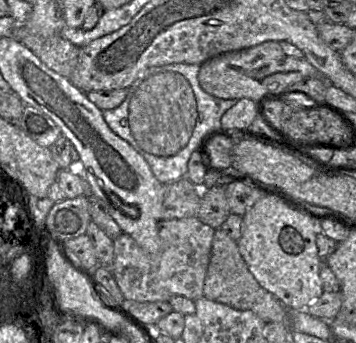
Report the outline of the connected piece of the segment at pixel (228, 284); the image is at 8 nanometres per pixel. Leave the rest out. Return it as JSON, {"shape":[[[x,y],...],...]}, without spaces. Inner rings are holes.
{"shape":[[[216,229],[213,236],[203,296],[233,309],[252,311],[265,323],[278,322],[288,325],[288,309],[274,295],[259,285],[239,253],[236,241],[220,229]]]}

